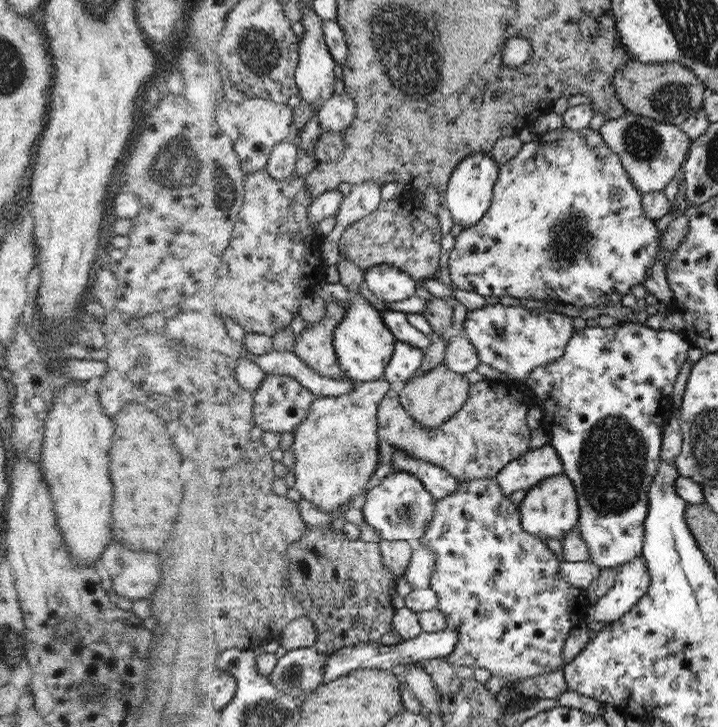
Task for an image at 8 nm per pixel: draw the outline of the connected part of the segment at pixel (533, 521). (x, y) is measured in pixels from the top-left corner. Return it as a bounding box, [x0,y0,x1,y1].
[520,475,579,543]

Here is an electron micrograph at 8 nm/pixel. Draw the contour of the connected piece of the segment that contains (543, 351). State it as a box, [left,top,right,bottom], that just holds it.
[463,304,576,382]

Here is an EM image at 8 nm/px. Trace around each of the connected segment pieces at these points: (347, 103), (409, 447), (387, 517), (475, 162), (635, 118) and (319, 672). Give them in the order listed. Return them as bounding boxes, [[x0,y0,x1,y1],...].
[[318,93,359,133],[379,378,530,482],[364,471,438,543],[446,153,499,227],[599,111,690,193],[269,646,329,696]]

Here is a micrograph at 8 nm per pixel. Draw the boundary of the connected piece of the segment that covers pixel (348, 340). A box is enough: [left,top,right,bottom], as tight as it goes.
[335,254,400,382]

